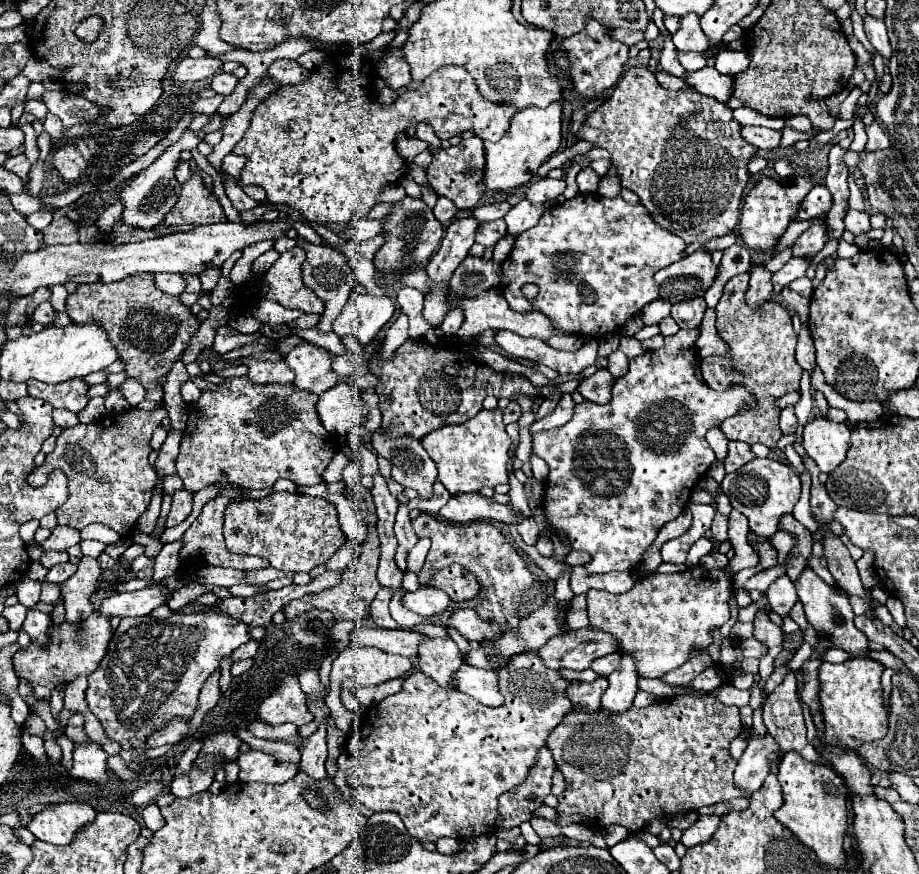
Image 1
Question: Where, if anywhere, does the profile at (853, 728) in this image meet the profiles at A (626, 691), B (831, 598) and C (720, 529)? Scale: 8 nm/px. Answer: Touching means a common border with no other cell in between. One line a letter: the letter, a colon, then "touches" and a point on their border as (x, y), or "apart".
A: apart
B: touches (858, 656)
C: apart

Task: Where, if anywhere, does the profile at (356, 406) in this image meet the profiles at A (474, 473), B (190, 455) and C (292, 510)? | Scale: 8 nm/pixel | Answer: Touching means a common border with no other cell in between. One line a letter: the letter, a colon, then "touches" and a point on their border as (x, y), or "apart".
A: apart
B: touches (321, 421)
C: apart

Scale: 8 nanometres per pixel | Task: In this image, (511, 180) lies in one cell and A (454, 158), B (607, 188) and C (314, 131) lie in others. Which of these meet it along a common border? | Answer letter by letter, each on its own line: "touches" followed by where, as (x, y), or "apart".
A: touches (484, 168)
B: apart
C: touches (504, 132)

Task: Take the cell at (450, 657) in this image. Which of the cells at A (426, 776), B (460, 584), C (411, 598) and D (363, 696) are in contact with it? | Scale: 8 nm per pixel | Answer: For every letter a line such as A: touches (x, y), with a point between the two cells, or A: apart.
A: touches (426, 674)
B: apart
C: apart
D: apart

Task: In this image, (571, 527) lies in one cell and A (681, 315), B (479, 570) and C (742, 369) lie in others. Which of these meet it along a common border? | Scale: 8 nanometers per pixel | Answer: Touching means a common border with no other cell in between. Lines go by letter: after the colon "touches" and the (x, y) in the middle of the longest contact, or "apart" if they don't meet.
A: touches (689, 328)
B: apart
C: touches (727, 389)

